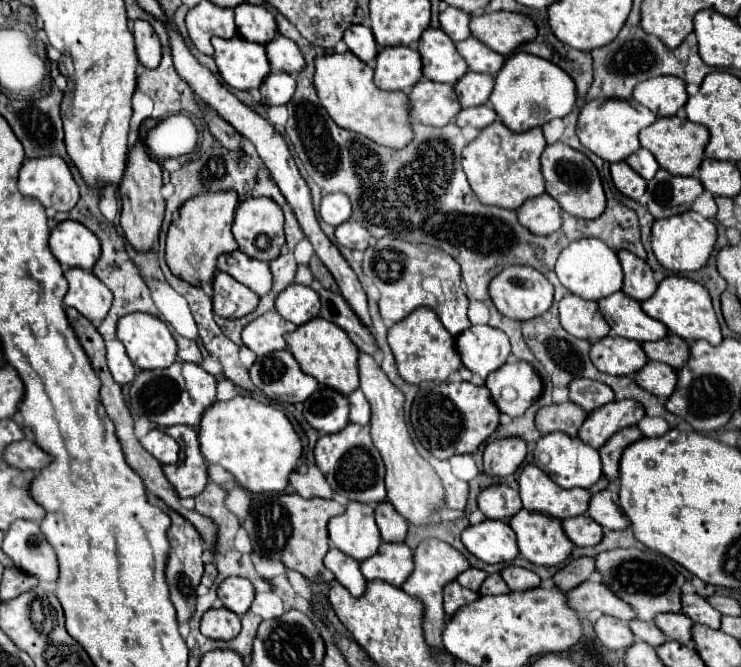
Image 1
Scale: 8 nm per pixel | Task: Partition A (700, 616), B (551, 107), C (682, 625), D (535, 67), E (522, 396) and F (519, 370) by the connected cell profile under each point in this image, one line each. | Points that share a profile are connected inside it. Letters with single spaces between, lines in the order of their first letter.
A
B D
C
E F

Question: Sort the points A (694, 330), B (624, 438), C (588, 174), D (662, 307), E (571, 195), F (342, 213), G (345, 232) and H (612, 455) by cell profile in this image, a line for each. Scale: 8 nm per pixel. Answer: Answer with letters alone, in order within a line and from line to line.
A D
B H
C E
F
G

